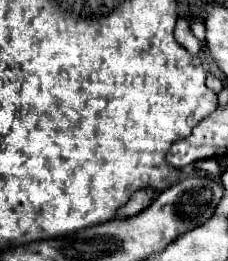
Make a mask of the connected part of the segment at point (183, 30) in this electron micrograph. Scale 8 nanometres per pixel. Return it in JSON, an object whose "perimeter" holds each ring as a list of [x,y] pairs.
{"perimeter":[[[184,18],[178,20],[176,30],[174,30],[174,36],[176,36],[176,40],[178,40],[190,54],[196,56],[196,54],[200,52],[202,42],[192,34],[192,30],[190,30],[190,22],[188,22],[188,20],[184,20]]]}

